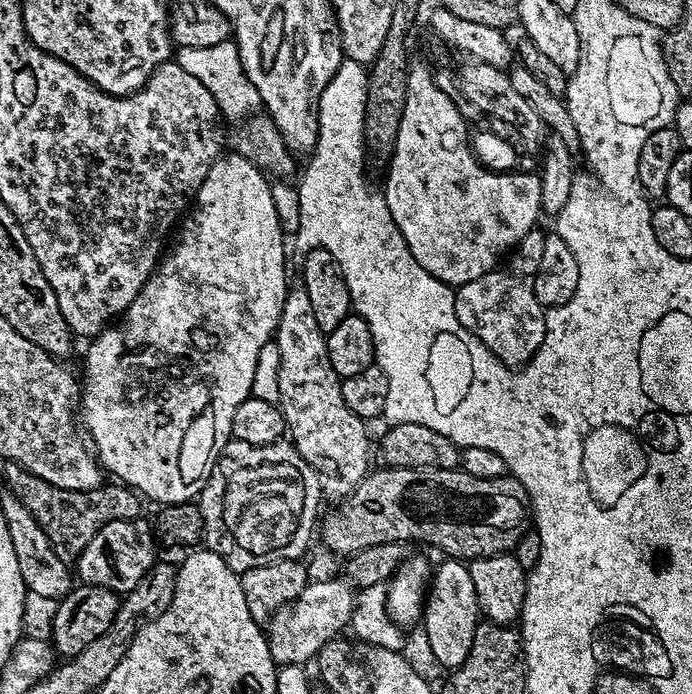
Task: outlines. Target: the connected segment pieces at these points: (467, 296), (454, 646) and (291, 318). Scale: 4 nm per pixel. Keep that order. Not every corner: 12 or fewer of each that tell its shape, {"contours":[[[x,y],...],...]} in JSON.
{"contours":[[[545,233],[455,289],[458,322],[503,364],[542,346]],[[442,560],[422,629],[451,670],[466,660],[482,613],[467,565]],[[303,286],[274,333],[291,443],[336,498],[364,481],[368,432],[342,398]]]}

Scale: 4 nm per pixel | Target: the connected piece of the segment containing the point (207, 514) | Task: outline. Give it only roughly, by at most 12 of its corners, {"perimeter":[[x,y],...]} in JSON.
{"perimeter":[[214,470],[196,499],[205,547],[237,575],[307,553],[320,510],[307,502],[282,546],[240,548],[224,520],[225,473]]}

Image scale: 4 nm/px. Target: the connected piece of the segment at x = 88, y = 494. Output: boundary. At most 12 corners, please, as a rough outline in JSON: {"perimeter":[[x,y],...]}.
{"perimeter":[[15,462],[11,495],[34,514],[65,562],[115,520],[141,515],[119,482],[62,490]]}

